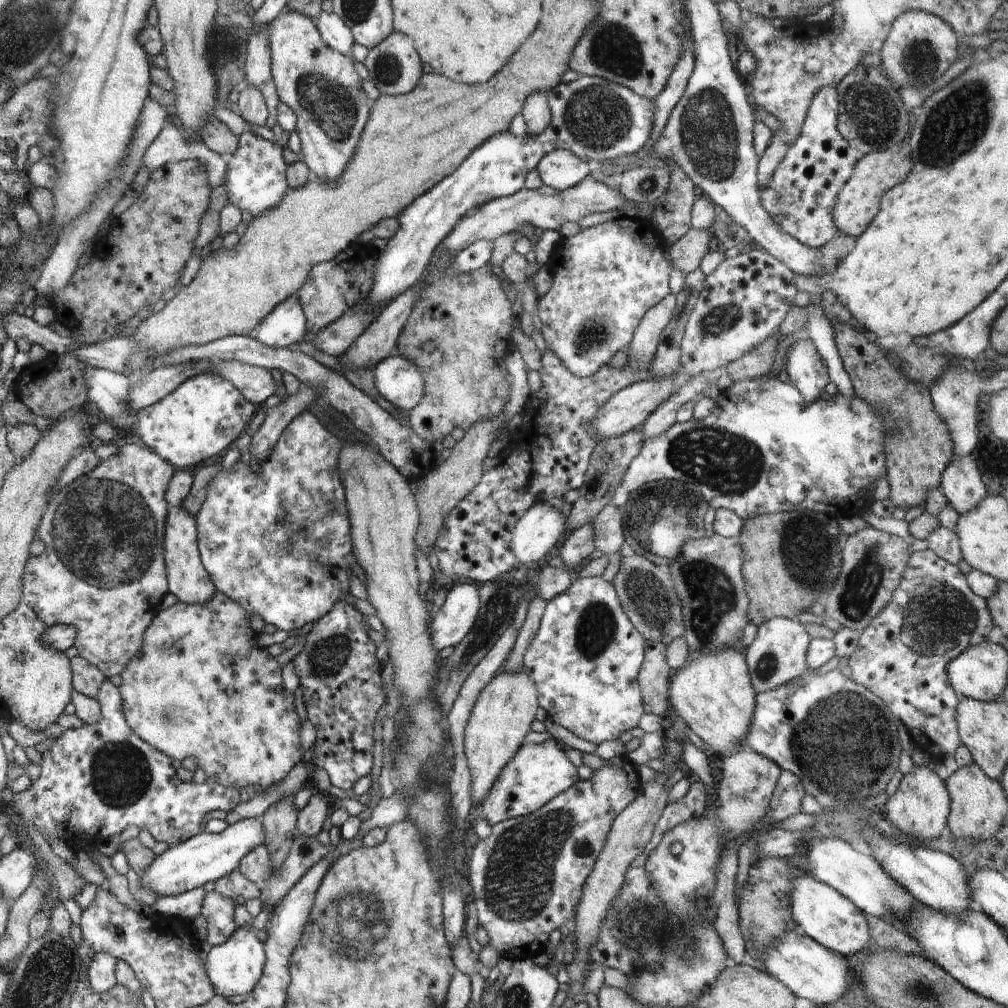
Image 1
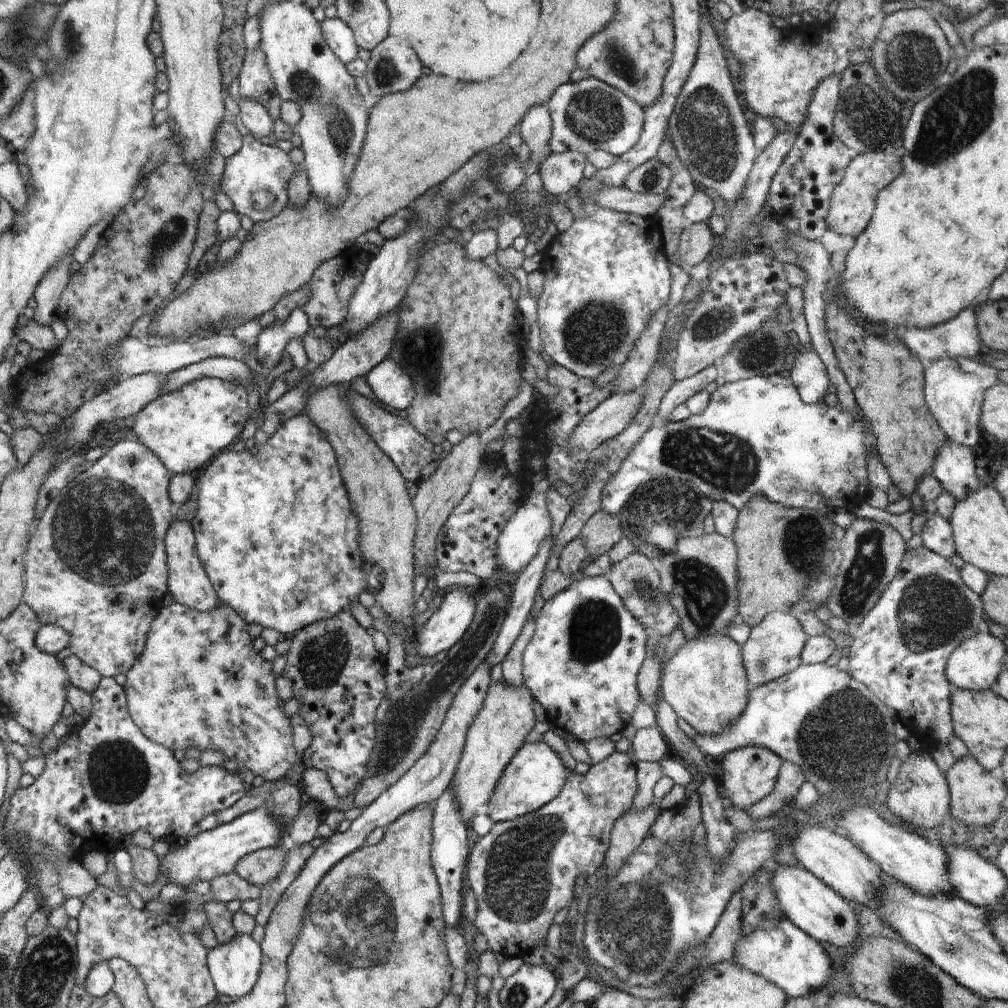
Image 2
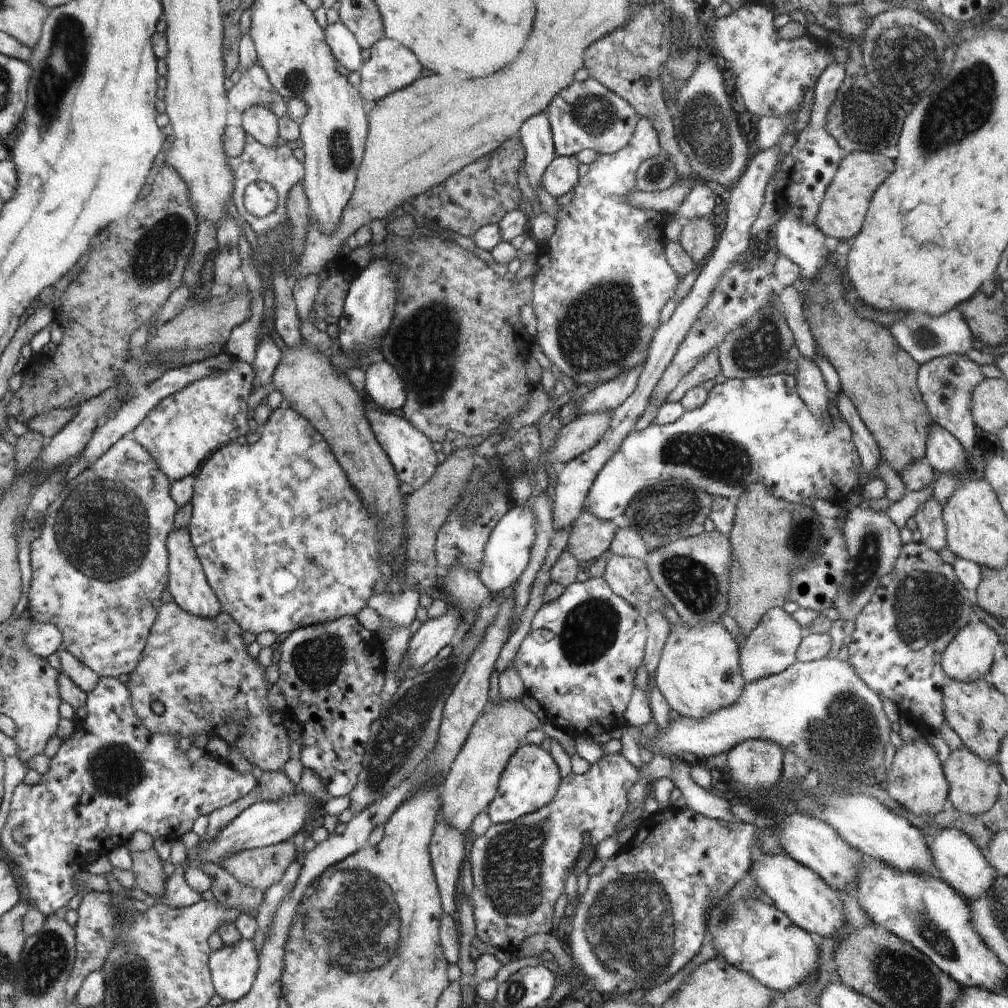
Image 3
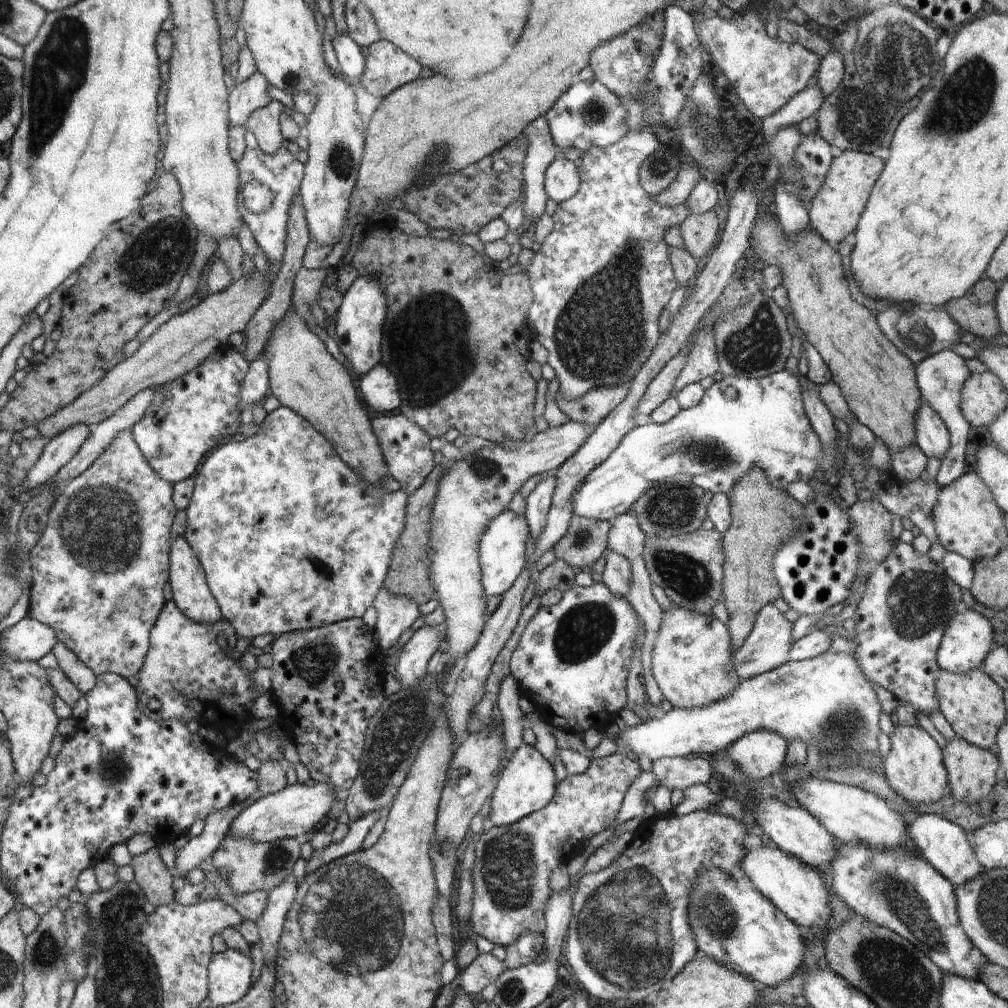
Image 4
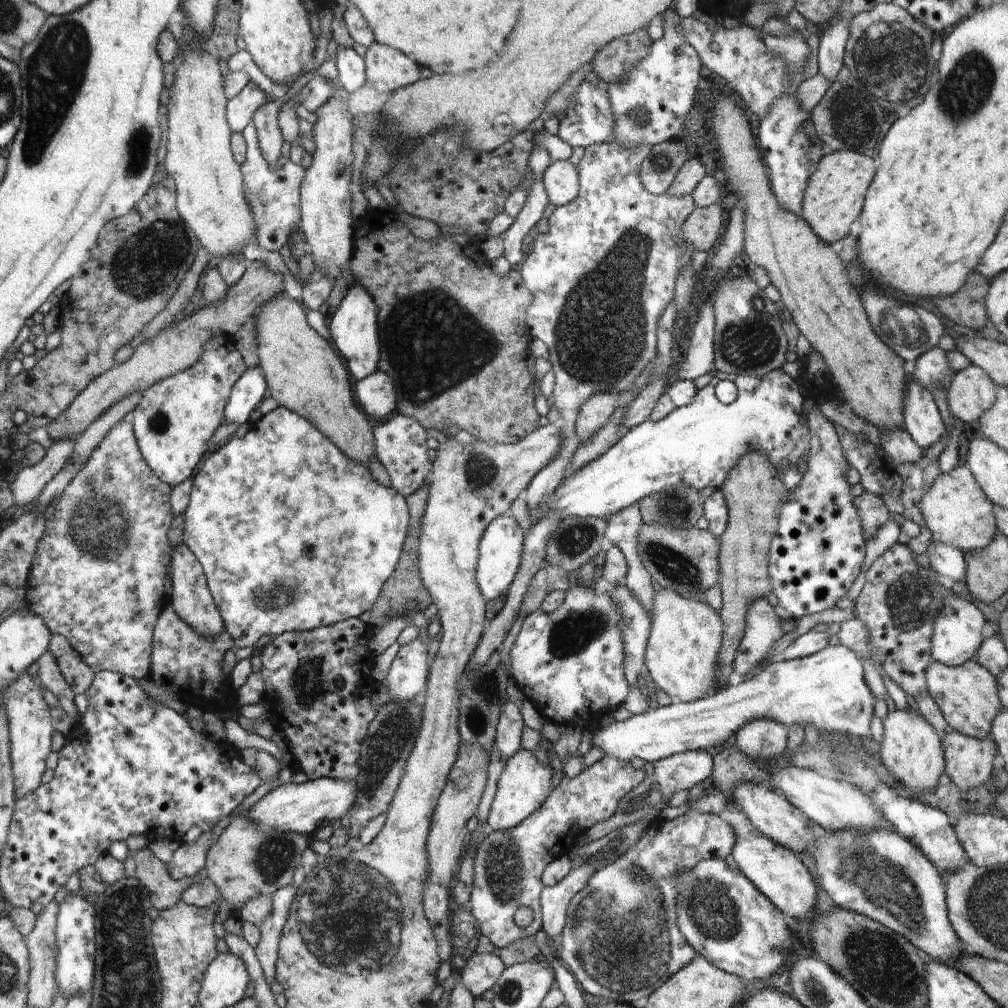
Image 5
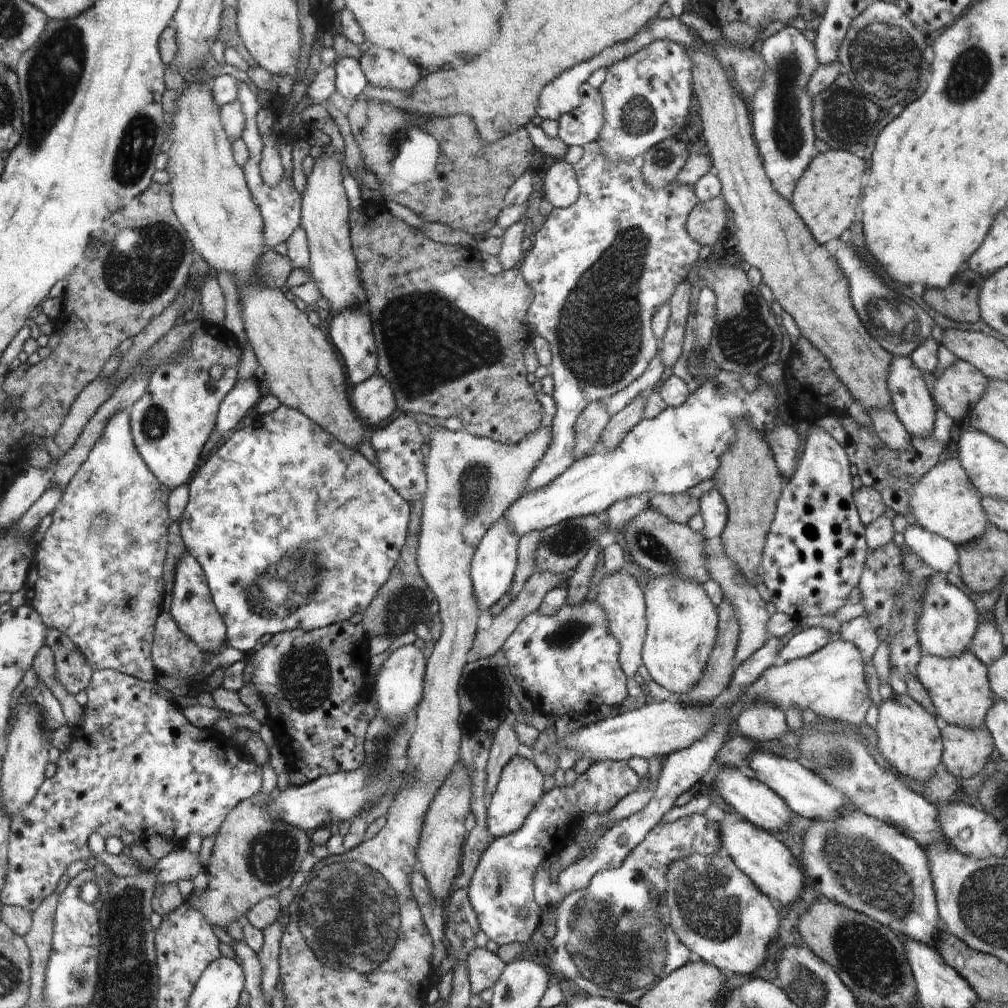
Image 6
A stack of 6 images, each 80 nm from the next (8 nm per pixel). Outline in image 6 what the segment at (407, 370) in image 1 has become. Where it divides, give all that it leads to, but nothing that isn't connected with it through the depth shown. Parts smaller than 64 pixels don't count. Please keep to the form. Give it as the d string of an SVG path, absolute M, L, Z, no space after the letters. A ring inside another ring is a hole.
M372 375L364 383L354 386L353 400L355 411L363 418L363 422L372 428L378 428L386 423L386 418L396 410L392 394L392 385L385 377Z

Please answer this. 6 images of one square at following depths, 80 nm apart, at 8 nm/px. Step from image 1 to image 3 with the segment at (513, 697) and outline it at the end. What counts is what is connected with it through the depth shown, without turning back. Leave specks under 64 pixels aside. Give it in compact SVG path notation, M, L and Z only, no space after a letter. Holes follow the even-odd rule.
M500 698L495 703L490 700L486 709L471 728L464 746L460 749L450 767L450 772L443 780L443 786L440 790L440 812L451 827L456 827L460 832L470 828L476 814L480 814L496 796L500 777L510 757L524 743L528 732L534 729L540 729L546 737L556 739L570 757L576 755L574 736L548 722L541 722L534 713L526 708L521 699Z

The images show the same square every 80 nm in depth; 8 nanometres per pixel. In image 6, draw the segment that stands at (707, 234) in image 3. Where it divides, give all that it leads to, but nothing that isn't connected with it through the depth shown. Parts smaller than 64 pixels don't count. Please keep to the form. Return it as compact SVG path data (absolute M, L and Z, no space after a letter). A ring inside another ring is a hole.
M722 196L698 202L687 216L687 234L701 246L717 244L726 224L726 201Z

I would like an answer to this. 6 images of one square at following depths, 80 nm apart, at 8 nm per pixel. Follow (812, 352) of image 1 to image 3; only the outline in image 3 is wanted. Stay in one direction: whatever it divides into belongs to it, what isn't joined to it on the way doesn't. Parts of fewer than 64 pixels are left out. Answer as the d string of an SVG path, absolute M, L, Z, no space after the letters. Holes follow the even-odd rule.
M800 356L797 360L797 371L793 376L797 382L799 397L806 403L806 406L817 416L828 415L828 399L826 380L814 358L807 359Z

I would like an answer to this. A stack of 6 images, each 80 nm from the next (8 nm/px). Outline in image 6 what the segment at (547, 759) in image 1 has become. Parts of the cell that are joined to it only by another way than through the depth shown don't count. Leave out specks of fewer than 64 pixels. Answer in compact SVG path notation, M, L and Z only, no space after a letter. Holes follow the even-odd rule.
M516 754L508 761L500 773L492 798L488 800L487 827L492 838L516 832L524 824L529 812L544 794L544 779L545 776L528 758Z

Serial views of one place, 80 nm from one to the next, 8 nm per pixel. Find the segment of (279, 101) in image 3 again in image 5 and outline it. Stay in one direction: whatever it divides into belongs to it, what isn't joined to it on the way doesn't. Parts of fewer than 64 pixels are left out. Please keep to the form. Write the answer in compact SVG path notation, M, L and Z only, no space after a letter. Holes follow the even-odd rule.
M255 82L247 83L235 97L230 98L230 128L233 128L235 133L241 132L251 122L256 110L266 102L266 93Z

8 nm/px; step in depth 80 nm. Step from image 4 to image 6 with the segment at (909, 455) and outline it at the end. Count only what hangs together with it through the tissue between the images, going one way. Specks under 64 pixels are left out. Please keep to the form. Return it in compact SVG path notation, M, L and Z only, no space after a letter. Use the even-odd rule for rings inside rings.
M892 408L868 411L873 429L889 449L904 453L910 447L911 436Z

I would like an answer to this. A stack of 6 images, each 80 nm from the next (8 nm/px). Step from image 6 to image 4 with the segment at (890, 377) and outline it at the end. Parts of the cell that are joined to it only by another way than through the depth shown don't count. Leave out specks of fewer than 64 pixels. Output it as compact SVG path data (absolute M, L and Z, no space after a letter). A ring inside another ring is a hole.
M921 398L923 402L915 418L915 440L921 451L928 457L934 456L938 460L942 460L948 449L951 447L951 438L945 422L927 405L927 402Z

